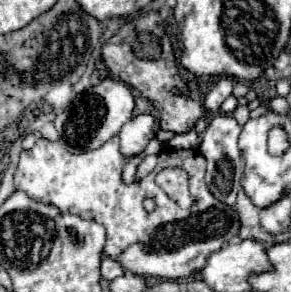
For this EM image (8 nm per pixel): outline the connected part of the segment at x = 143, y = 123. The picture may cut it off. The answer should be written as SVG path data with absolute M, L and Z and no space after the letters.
M141 114L131 118L119 134L119 142L121 142L121 154L125 160L131 160L133 156L143 154L145 146L149 144L149 140L153 138L155 132L155 118L151 114Z

